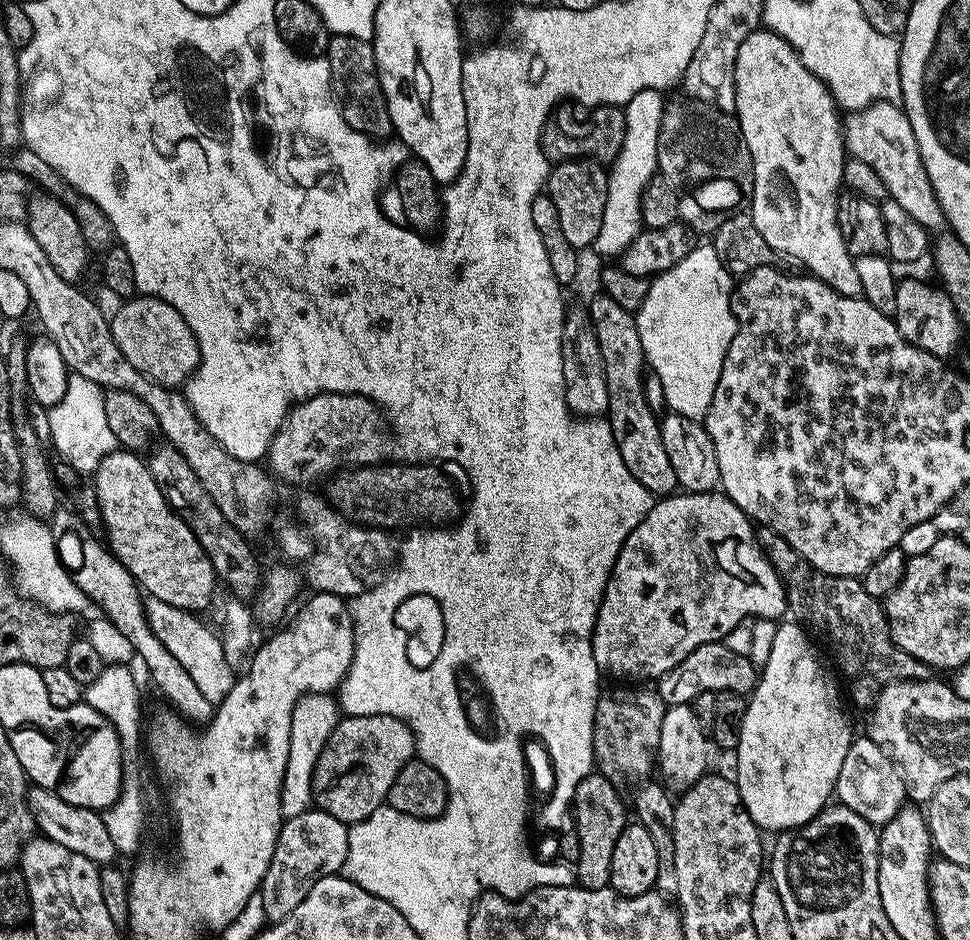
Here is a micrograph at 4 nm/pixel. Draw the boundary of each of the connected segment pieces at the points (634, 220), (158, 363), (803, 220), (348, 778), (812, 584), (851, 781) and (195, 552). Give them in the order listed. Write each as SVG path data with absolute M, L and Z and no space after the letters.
M651 88L642 90L630 98L630 102L623 105L624 117L626 118L626 138L622 142L622 150L616 155L616 159L610 165L608 172L608 193L606 194L606 208L602 215L602 226L594 243L594 251L600 256L619 257L621 252L634 242L636 235L642 230L642 205L644 203L644 191L653 176L657 175L658 162L658 136L659 127L662 126L662 118L666 96L661 89Z
M140 294L125 299L121 304L124 305L116 313L111 313L110 323L114 342L118 350L122 350L126 362L130 362L134 370L169 390L183 385L200 365L200 351L192 333L192 325L187 324L182 314L174 310L174 306L156 296Z
M755 30L738 49L734 70L734 115L740 121L740 133L752 155L752 181L754 190L750 197L750 215L758 234L778 254L789 256L801 264L826 286L838 294L862 297L862 282L858 278L856 262L842 238L838 226L838 206L844 182L844 129L842 112L831 90L798 58L798 54L778 34Z
M382 714L344 716L337 722L328 739L328 745L324 747L314 766L312 798L315 807L326 814L334 814L334 818L349 826L357 824L367 816L376 816L380 804L382 808L388 799L388 791L390 786L394 786L394 778L398 778L398 770L402 770L402 766L406 766L415 756L416 739L406 722Z
M761 527L758 535L765 556L776 568L788 593L787 611L791 619L804 625L809 633L821 636L836 655L836 664L848 683L852 700L863 710L871 709L876 696L895 680L926 680L930 669L910 654L897 649L884 617L884 606L870 594L854 576L827 576L809 566L804 559L774 530Z
M860 734L853 739L850 750L846 750L842 770L838 770L834 796L843 807L866 818L866 822L882 826L890 822L890 818L894 818L900 808L905 807L906 781L895 762L869 736Z
M132 450L112 452L102 458L94 474L99 519L104 520L108 531L107 547L149 597L184 611L203 613L218 585L214 566L190 526L172 511L147 463L136 456L139 455Z

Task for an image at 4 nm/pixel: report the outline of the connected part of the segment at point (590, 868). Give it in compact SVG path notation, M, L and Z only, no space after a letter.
M603 774L582 778L574 790L570 805L571 815L576 815L574 827L578 834L578 862L574 866L574 880L579 887L598 890L610 885L610 862L614 859L614 845L626 823L624 804L613 781Z

